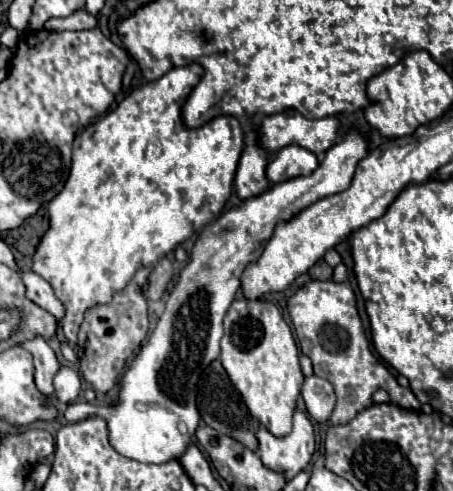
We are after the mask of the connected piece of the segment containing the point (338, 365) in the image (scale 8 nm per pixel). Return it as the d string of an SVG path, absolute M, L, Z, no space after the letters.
M311 280L287 300L287 310L297 330L301 352L311 358L315 374L325 376L335 388L337 406L331 414L331 424L347 424L355 418L355 412L371 406L371 392L379 388L373 376L377 358L369 348L351 284Z

